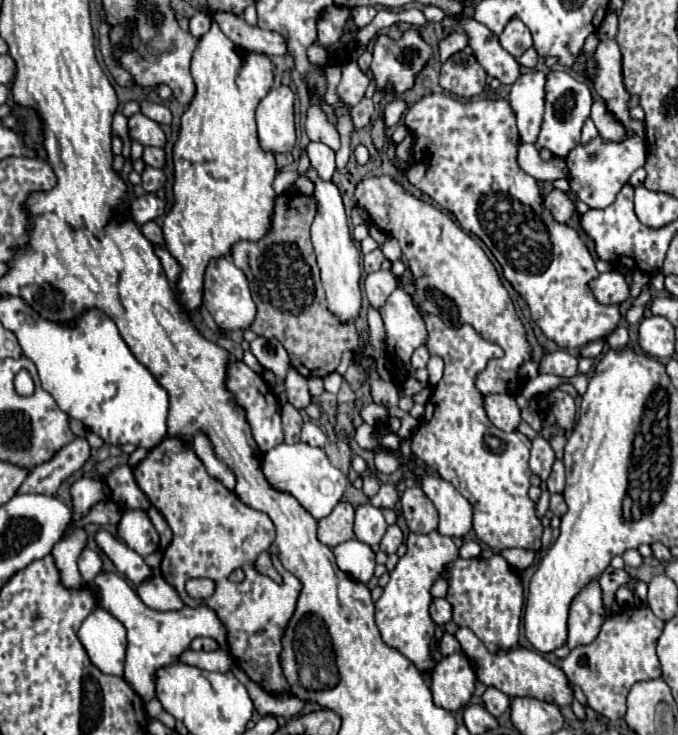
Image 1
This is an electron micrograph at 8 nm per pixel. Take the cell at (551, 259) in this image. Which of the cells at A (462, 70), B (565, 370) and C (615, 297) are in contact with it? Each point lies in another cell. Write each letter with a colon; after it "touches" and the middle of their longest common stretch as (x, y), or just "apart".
A: touches (461, 98)
B: touches (566, 349)
C: touches (593, 295)

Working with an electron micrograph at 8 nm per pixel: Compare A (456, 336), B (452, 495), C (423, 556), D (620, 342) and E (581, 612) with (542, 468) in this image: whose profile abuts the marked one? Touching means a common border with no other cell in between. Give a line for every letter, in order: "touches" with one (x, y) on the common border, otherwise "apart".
A: touches (529, 457)
B: apart
C: apart
D: apart
E: apart

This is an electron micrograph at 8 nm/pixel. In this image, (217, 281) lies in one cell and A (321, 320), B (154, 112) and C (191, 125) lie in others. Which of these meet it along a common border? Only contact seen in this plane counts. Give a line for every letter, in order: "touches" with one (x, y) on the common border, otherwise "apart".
A: touches (254, 303)
B: apart
C: touches (204, 272)

